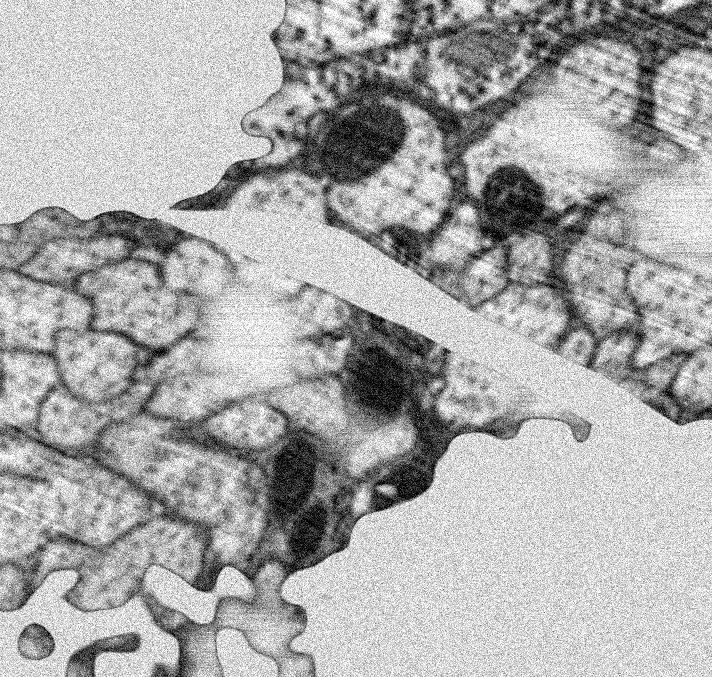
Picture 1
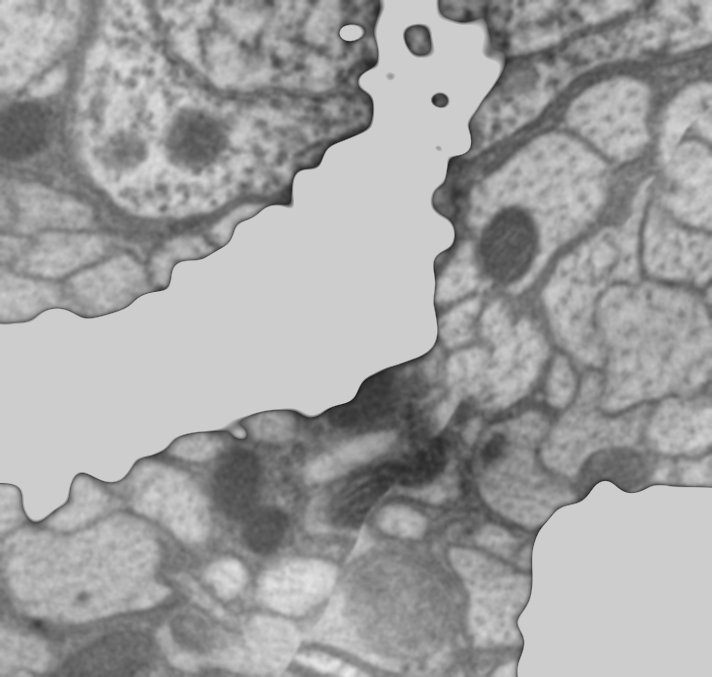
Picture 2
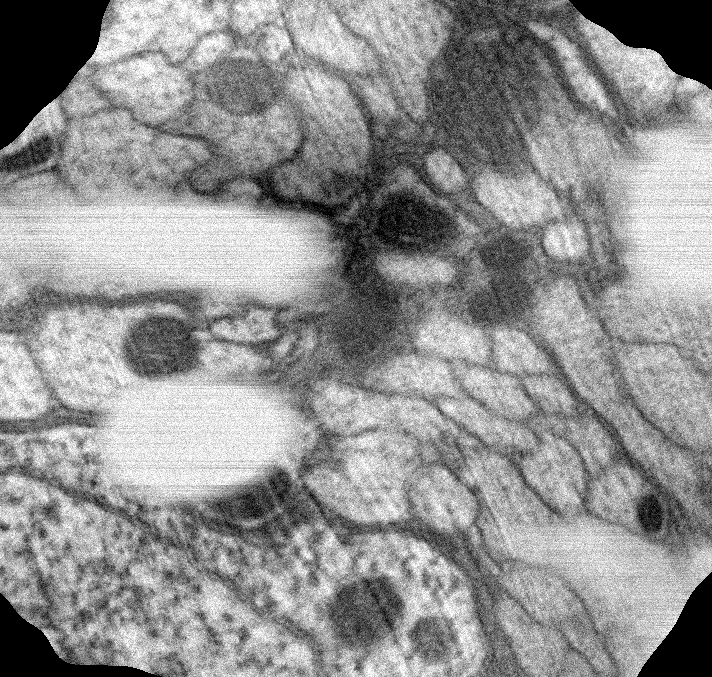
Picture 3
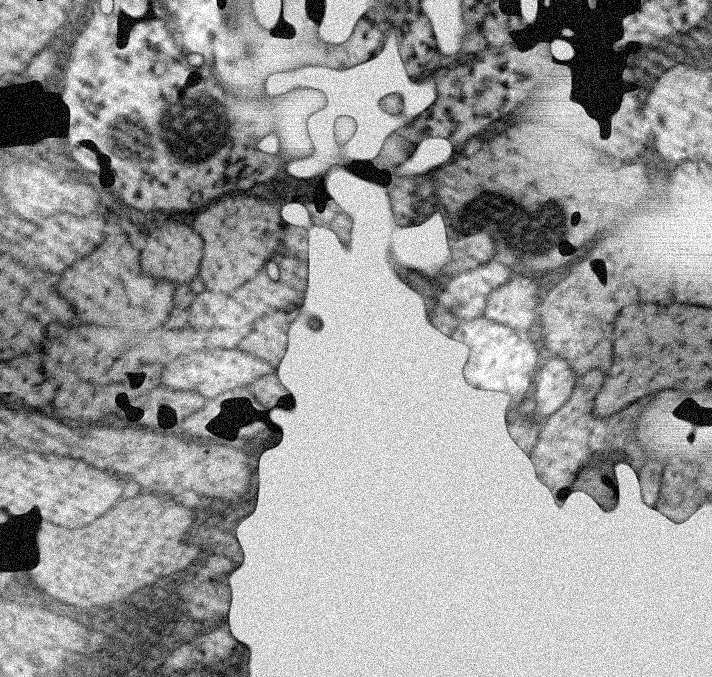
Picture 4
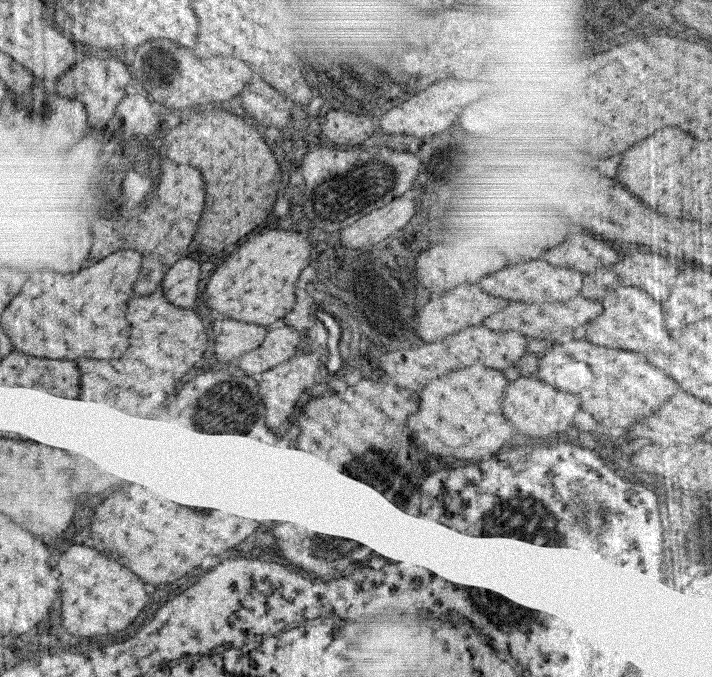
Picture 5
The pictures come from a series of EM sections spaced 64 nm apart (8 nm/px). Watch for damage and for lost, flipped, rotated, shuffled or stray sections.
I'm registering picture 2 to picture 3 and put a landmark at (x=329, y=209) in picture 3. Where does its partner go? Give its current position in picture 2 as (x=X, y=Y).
(x=487, y=422)

